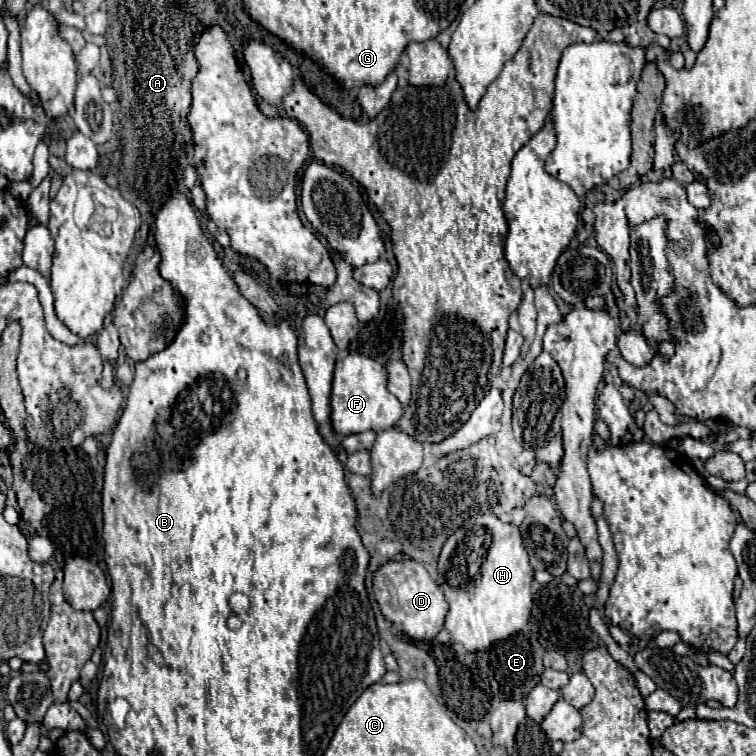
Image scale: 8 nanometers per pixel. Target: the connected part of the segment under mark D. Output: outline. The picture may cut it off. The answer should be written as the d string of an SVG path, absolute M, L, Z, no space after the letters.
M386 562L374 574L374 594L384 618L412 640L432 640L444 628L448 602L442 588L428 576L426 568L420 562Z

